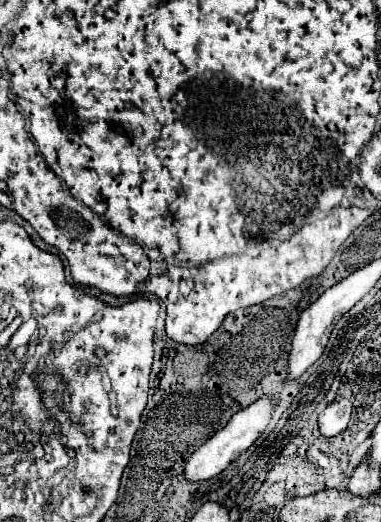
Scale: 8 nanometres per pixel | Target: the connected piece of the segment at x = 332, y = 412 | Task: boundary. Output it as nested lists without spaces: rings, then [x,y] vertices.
[[[334,400],[330,406],[326,406],[318,418],[318,426],[320,426],[320,432],[322,436],[336,436],[340,432],[344,432],[348,428],[348,422],[350,422],[350,416],[352,416],[352,402],[350,400]]]

